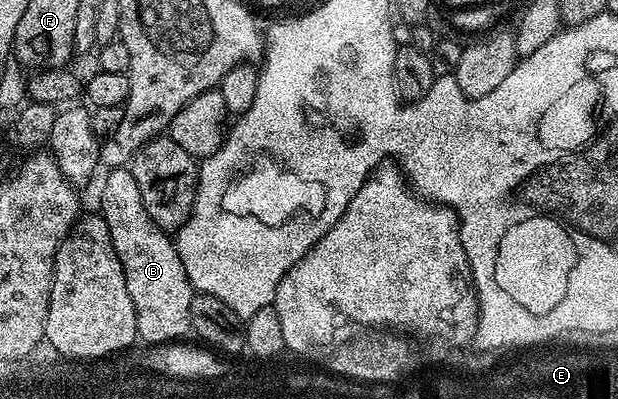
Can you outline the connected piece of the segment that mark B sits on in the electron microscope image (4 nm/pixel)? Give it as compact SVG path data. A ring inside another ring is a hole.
M113 168L106 174L109 175L101 190L99 213L107 224L107 232L111 232L111 244L127 280L127 296L131 296L135 308L137 337L145 344L159 343L165 338L170 342L184 339L191 330L191 300L195 291L183 268L176 241L147 216L132 169Z

